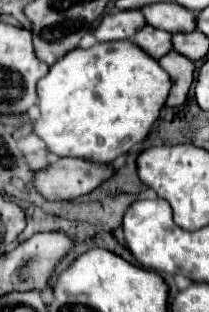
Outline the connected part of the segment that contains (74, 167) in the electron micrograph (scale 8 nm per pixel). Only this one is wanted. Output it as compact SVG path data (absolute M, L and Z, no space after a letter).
M59 158L57 164L35 172L33 186L49 202L75 200L95 190L109 176L111 170L105 164L83 162L81 158Z

